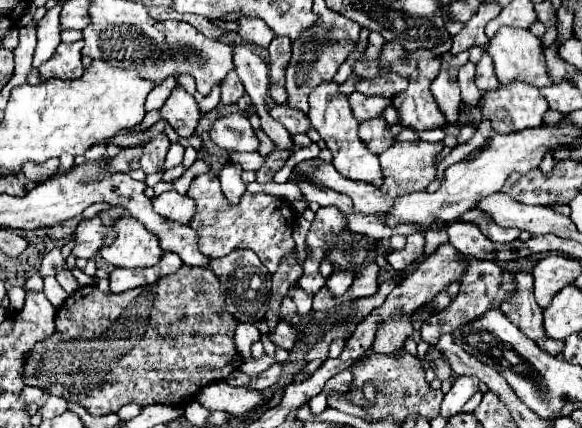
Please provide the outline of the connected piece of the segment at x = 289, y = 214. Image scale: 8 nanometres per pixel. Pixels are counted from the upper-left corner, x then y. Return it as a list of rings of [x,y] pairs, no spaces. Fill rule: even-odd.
[[[205,172],[191,182],[188,196],[195,200],[197,212],[193,216],[193,230],[197,230],[201,238],[201,252],[209,258],[221,258],[237,248],[251,248],[259,260],[273,274],[281,262],[281,258],[295,248],[291,230],[295,222],[295,214],[287,202],[269,194],[251,194],[245,192],[237,206],[229,204],[223,196],[219,178],[213,172]]]

